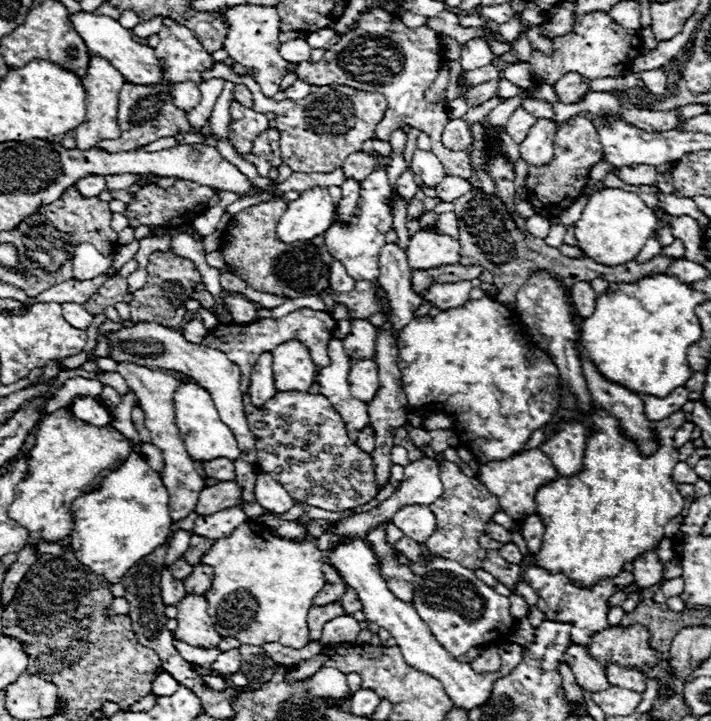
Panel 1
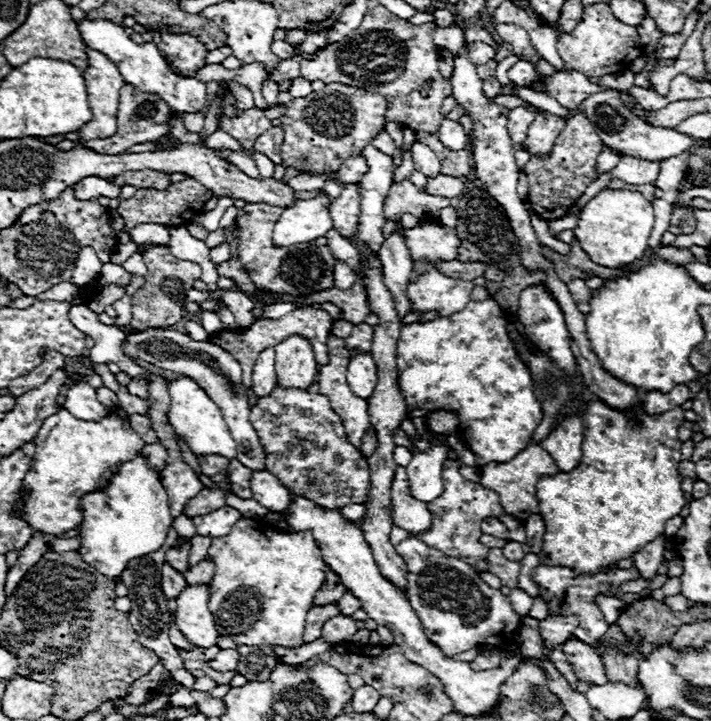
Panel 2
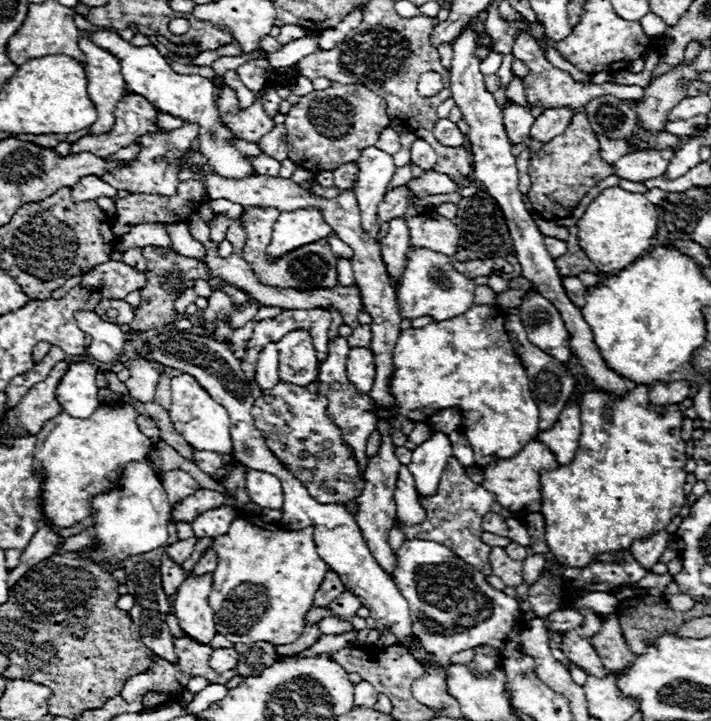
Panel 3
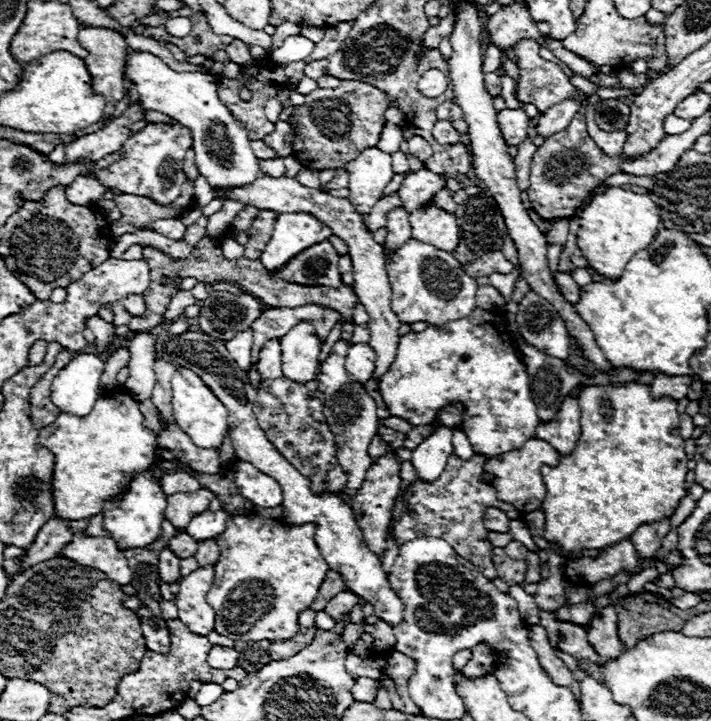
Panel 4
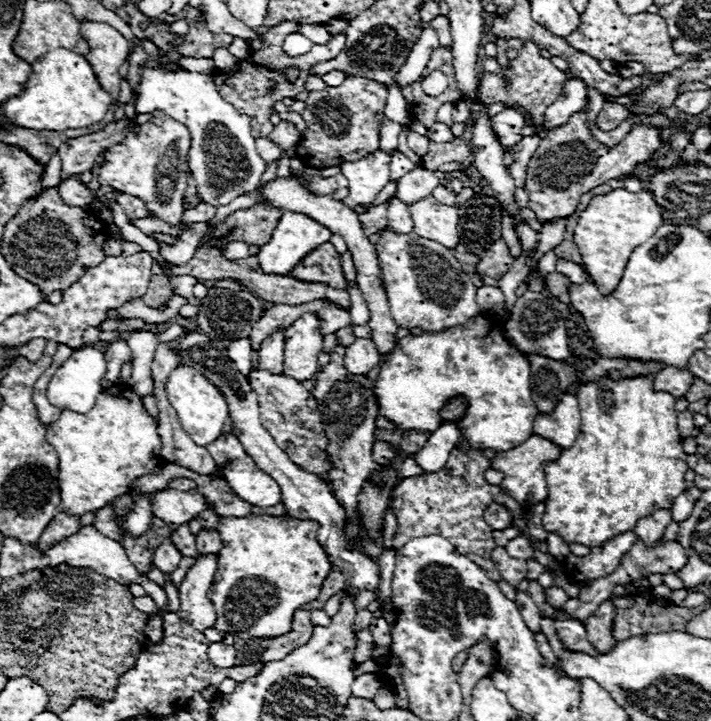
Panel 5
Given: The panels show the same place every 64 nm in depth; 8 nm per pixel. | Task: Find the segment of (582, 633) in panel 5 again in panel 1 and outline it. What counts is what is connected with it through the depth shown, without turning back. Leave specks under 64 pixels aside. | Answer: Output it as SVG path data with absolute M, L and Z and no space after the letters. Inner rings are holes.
M573 643L567 648L564 660L572 668L574 678L580 688L588 692L608 690L610 684L606 678L606 668L589 656L586 647Z

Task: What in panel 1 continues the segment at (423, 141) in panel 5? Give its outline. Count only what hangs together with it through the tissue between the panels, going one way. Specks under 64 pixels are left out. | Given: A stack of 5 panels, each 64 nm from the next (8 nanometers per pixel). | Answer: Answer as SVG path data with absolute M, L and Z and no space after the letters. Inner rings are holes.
M424 150L414 152L414 156L412 156L412 172L416 176L420 176L428 188L434 188L446 176L442 162L432 152L424 152Z

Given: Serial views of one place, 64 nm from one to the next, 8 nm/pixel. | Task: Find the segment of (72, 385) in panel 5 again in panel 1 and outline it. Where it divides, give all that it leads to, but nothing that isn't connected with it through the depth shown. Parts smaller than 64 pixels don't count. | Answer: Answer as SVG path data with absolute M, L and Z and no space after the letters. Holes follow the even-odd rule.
M78 396L78 398L74 398L72 404L70 404L70 412L78 420L88 422L92 426L106 426L106 424L112 422L110 412L96 398L90 398L90 396Z

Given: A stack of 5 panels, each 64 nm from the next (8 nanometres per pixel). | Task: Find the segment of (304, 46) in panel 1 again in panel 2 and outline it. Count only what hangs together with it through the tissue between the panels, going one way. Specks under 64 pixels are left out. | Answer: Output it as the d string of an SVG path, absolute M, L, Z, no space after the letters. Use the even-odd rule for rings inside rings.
M274 40L274 44L272 44L272 52L276 52L276 56L280 56L282 60L294 58L296 56L294 50L296 50L294 44L288 44L288 42L282 42L282 40Z

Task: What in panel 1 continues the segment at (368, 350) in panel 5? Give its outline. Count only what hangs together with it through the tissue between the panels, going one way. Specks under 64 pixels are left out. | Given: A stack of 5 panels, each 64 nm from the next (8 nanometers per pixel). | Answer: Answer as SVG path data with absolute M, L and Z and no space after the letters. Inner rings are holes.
M358 360L352 362L350 376L348 376L350 392L356 400L370 402L378 392L378 366L374 360Z

